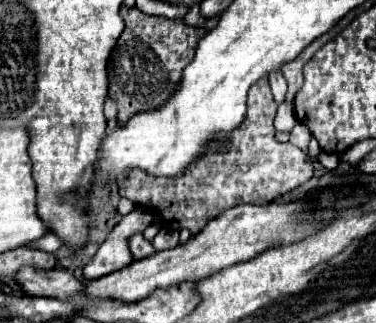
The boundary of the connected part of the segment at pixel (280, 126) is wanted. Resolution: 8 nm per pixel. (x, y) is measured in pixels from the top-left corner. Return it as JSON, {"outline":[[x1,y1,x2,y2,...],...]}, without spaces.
{"outline":[[280,104,278,106,278,112,276,112,276,118,274,118,274,128,276,130,286,130,290,132,294,126,298,124,296,116,294,116,294,106,292,104]]}

